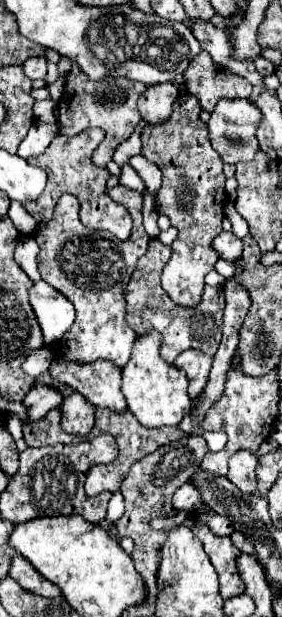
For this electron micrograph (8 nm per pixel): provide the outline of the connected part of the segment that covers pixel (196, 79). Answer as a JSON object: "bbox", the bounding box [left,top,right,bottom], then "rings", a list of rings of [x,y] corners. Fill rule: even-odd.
{"bbox":[184,52,254,112],"rings":[[[200,52],[196,60],[190,62],[184,72],[184,88],[188,94],[196,96],[208,112],[214,110],[220,98],[250,98],[254,92],[254,86],[246,78],[216,68],[208,52]]]}

